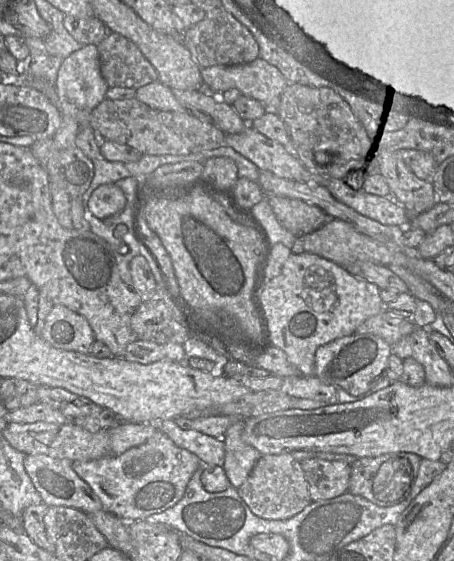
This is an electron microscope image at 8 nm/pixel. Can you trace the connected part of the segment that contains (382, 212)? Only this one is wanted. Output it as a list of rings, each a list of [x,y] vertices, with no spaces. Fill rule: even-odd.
[[[325,177],[322,184],[336,200],[363,216],[390,226],[405,228],[411,225],[405,208],[391,197],[381,197],[363,190],[354,190],[342,179]]]

